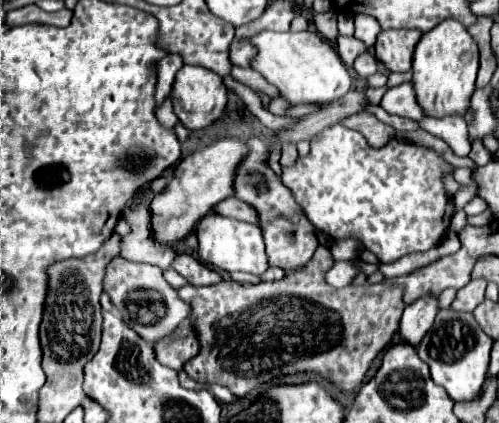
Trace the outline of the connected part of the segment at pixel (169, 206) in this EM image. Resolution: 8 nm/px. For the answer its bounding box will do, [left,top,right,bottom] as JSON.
[152,138,248,246]

